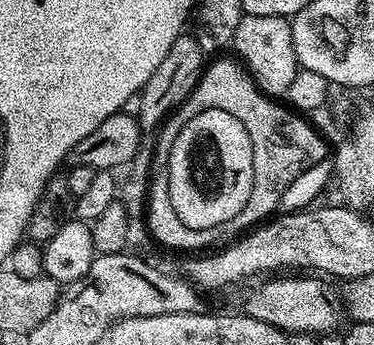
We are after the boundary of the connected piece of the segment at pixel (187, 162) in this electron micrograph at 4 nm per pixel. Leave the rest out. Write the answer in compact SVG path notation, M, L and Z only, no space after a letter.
M204 110L180 130L170 151L168 194L172 210L189 228L219 228L244 210L252 194L252 142L231 114Z

